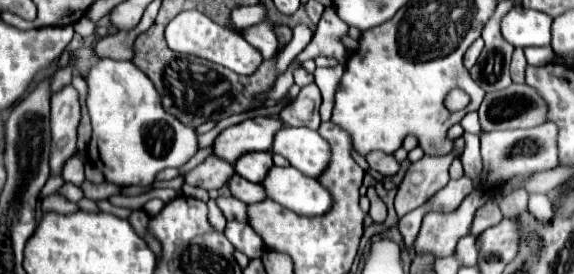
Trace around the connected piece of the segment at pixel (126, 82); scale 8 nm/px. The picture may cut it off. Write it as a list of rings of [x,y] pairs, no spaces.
[[[99,58],[87,78],[87,110],[93,136],[87,158],[117,186],[149,186],[163,168],[179,168],[199,150],[199,134],[161,110],[161,98],[151,80],[133,64]]]

